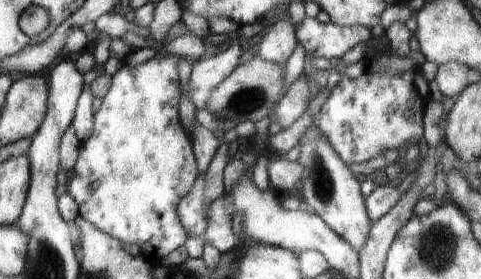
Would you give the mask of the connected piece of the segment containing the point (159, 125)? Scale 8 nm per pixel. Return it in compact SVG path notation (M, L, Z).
M165 52L130 66L126 63L130 53L122 58L121 68L111 76L110 90L102 98L101 109L93 116L92 134L79 147L73 168L76 176L69 184L68 192L72 193L76 213L101 231L120 239L124 245L138 244L159 261L182 246L189 237L179 221L178 204L199 177L199 164L192 148L192 130L185 129L179 117L181 83L178 65L187 58Z

